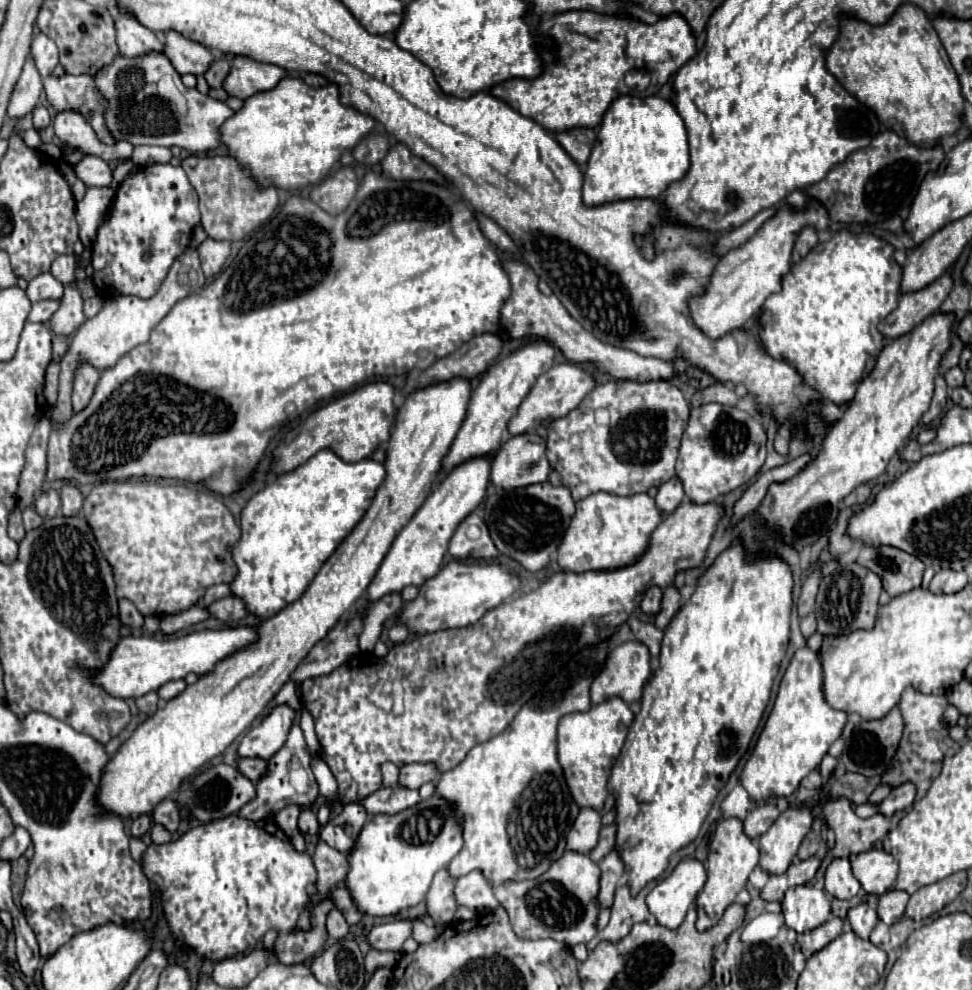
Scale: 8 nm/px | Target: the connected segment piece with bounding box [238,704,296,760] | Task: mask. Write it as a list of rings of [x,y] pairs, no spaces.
[[[278,704],[272,708],[264,720],[254,724],[240,740],[238,754],[244,758],[264,758],[268,760],[286,742],[288,730],[296,720],[296,710],[288,704]]]

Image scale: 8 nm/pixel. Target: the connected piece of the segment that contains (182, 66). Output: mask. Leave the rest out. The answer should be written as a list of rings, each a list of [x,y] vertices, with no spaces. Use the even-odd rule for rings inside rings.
[[[168,30],[164,32],[164,56],[180,74],[204,74],[214,60],[210,50],[200,42],[188,40],[182,34]]]

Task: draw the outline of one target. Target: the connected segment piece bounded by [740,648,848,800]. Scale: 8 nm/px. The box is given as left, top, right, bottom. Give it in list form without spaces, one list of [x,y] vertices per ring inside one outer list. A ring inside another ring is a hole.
[[[810,648],[796,650],[788,670],[782,676],[774,708],[760,734],[760,742],[756,742],[756,748],[740,778],[752,800],[792,796],[800,780],[820,766],[830,744],[840,738],[848,714],[826,702],[822,682],[822,662],[818,654]]]

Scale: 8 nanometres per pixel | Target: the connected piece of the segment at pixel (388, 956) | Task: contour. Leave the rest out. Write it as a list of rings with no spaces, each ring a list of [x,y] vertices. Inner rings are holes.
[[[370,950],[366,960],[364,960],[364,966],[366,966],[366,972],[372,974],[374,970],[378,968],[392,968],[394,964],[398,962],[398,954],[396,952],[382,952],[382,950]]]

